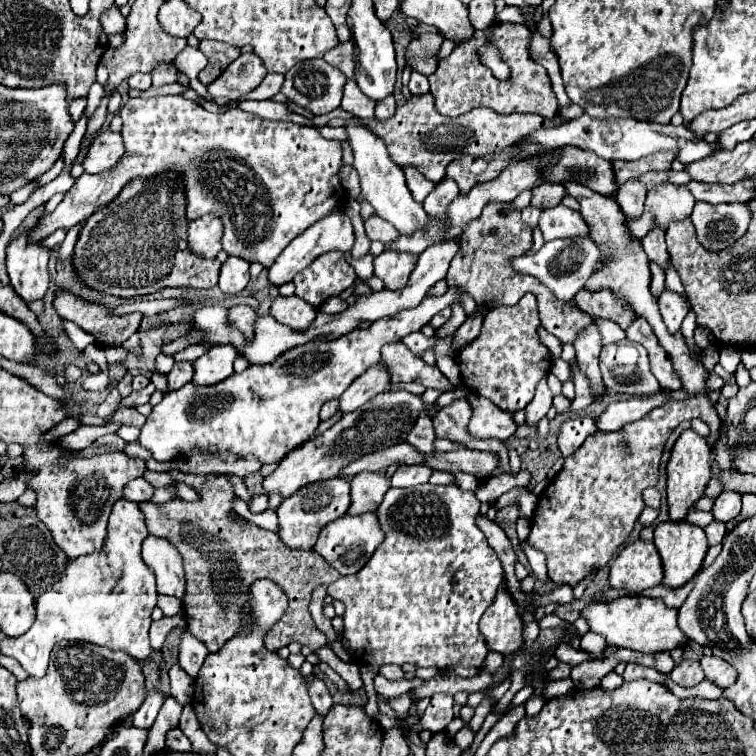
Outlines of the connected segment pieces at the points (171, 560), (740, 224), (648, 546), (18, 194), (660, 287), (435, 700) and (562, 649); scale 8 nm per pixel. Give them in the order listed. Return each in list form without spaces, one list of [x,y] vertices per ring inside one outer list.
[[[150,534],[142,542],[142,558],[156,576],[158,594],[168,594],[176,598],[184,596],[182,558],[170,540]]]
[[[696,202],[690,218],[702,246],[708,250],[724,250],[724,246],[732,246],[750,222],[746,204]]]
[[[636,540],[628,544],[610,566],[610,584],[616,590],[640,594],[664,578],[664,566],[654,542]]]
[[[29,182],[26,186],[14,191],[10,195],[10,203],[13,205],[24,203],[37,188],[35,182]]]
[[[651,262],[649,264],[649,268],[651,271],[651,284],[650,290],[656,299],[660,297],[660,294],[665,288],[665,273],[664,270],[656,263]]]
[[[434,694],[430,698],[430,704],[424,712],[424,716],[420,718],[418,724],[410,727],[413,732],[418,732],[420,728],[426,728],[430,732],[442,732],[452,720],[454,720],[454,700],[450,694]]]
[[[560,643],[558,648],[555,650],[554,656],[557,660],[574,667],[589,660],[590,654],[582,650],[576,650],[568,643]]]

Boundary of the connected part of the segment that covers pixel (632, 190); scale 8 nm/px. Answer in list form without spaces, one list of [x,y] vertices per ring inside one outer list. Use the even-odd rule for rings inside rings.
[[[638,180],[626,182],[616,194],[616,202],[630,220],[638,220],[644,214],[644,200],[646,200],[646,186]]]

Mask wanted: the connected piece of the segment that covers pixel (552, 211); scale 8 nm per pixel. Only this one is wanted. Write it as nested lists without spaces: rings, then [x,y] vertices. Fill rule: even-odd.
[[[566,206],[548,208],[540,216],[540,230],[544,236],[544,242],[556,240],[556,238],[586,238],[590,236],[590,228],[586,226],[580,212],[574,212]]]

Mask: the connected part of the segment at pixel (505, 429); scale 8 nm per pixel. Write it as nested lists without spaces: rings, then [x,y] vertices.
[[[470,394],[468,402],[472,406],[472,418],[468,422],[470,436],[508,440],[516,432],[512,414],[496,408],[488,398],[476,398],[476,394]]]

